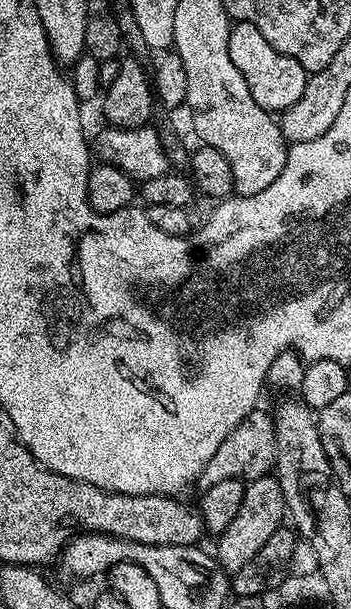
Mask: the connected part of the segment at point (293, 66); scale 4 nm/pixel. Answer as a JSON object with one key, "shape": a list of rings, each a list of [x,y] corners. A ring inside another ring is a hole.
{"shape":[[[238,21],[232,22],[229,33],[229,58],[233,65],[237,65],[237,73],[245,77],[245,85],[249,85],[249,93],[253,93],[253,101],[261,105],[261,109],[272,113],[288,111],[297,101],[301,101],[301,93],[305,93],[305,85],[309,72],[305,70],[293,57],[285,57],[261,34],[257,25],[249,25]]]}

